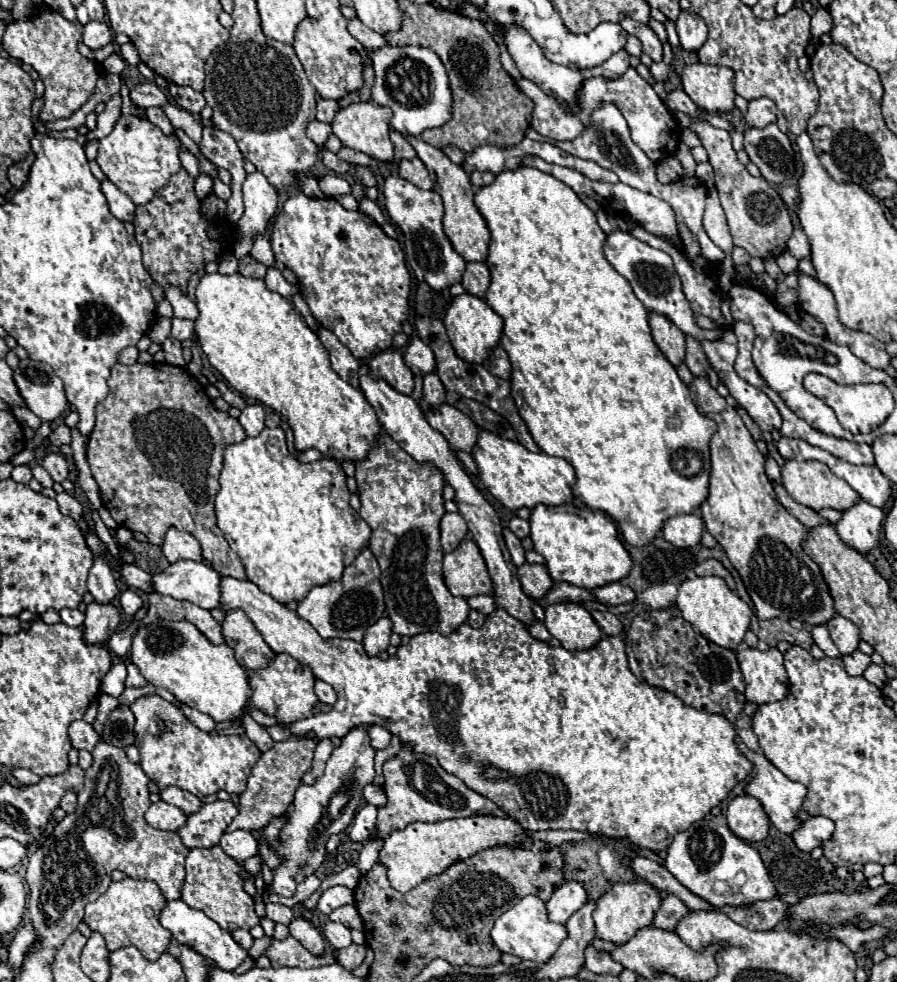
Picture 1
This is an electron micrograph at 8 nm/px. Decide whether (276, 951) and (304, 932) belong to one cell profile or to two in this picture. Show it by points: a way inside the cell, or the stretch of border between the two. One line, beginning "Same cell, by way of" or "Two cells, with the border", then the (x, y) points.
Two cells, with the border (290, 935), (296, 938), (306, 950), (309, 950), (312, 956), (323, 956), (328, 949)

